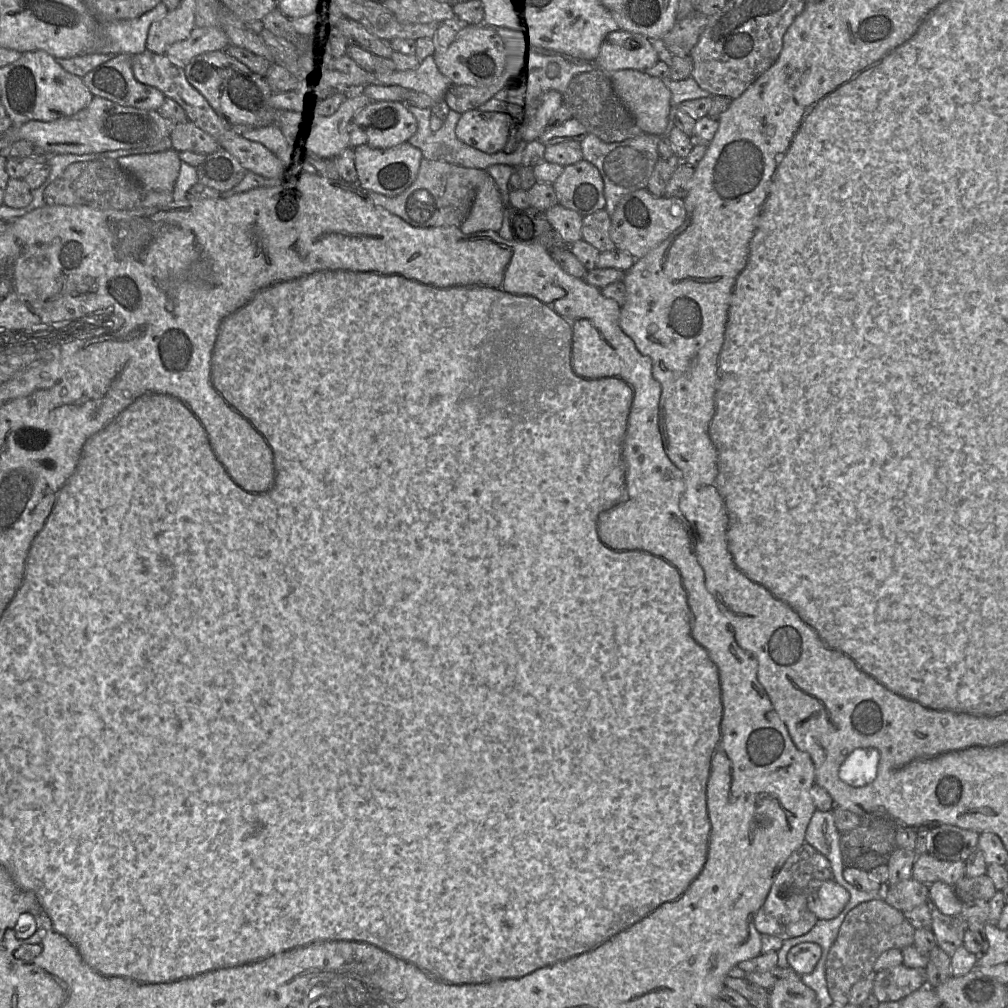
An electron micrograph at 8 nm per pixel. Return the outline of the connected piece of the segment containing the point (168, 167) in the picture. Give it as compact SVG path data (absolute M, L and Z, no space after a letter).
M169 149L151 154L124 156L118 158L117 162L145 188L173 192L182 161L177 151Z

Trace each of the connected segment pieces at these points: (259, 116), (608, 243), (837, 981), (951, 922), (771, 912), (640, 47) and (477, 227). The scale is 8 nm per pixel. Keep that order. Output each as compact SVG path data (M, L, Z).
M224 50L200 54L183 68L188 82L230 125L265 127L289 124L302 128L309 124L308 119L302 113L277 110L271 107L269 98L273 92L264 77L252 72L246 65L229 56Z
M605 209L583 217L583 239L600 252L615 250L616 245L610 237L611 220L612 216Z
M883 898L862 902L854 907L840 926L826 959L827 987L834 1003L849 1003L854 984L873 977L874 964L883 952L914 945L915 930L904 914Z
M931 906L931 916L937 945L951 957L964 943L965 922L960 917L943 914L934 906Z
M805 842L788 857L755 916L755 927L760 934L775 936L784 941L804 935L815 926L818 918L807 906L807 888L813 879L816 853L815 848Z
M617 30L603 40L595 66L608 73L623 69L645 71L658 61L650 39L642 34Z
M490 175L480 184L465 221L459 226L461 232L472 234L481 231L498 232L502 226L504 203Z

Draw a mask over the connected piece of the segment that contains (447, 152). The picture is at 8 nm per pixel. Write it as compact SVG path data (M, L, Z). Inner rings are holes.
M412 105L407 106L408 110L413 114L415 119L417 120L417 131L408 140L408 143L421 151L423 159L444 161L465 168L473 168L479 170L486 170L489 166L495 164L508 165L510 167L517 168L522 165L524 154L528 150L530 143L534 142L525 140L517 149L509 153L499 151L496 153L487 154L462 143L456 137L455 127L458 120L460 119L460 113L450 110L447 117L443 120L441 128L436 132L433 132L431 131L429 126L430 116L432 114L431 109L418 108Z

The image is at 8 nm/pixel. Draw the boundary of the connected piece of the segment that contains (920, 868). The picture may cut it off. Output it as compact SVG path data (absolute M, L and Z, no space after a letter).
M924 853L917 855L914 861L912 878L928 886L937 881L955 886L961 878L966 876L965 871L964 861L943 861L929 853Z

